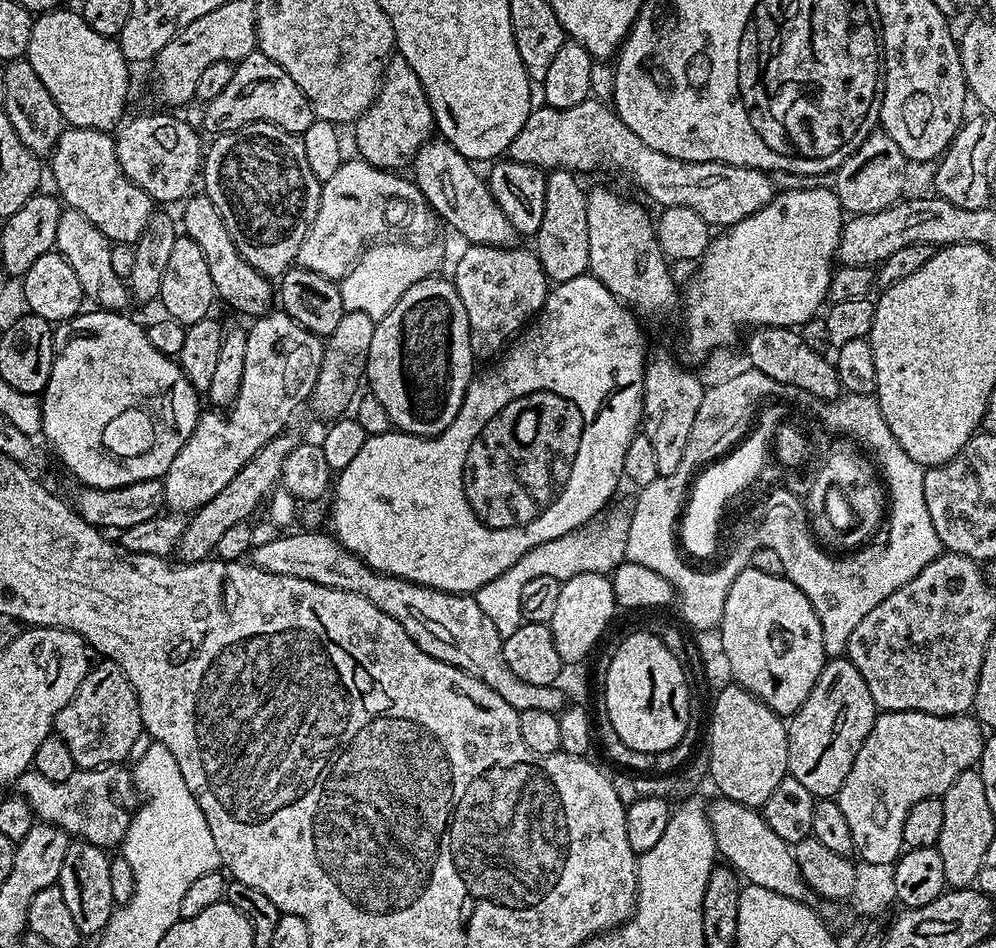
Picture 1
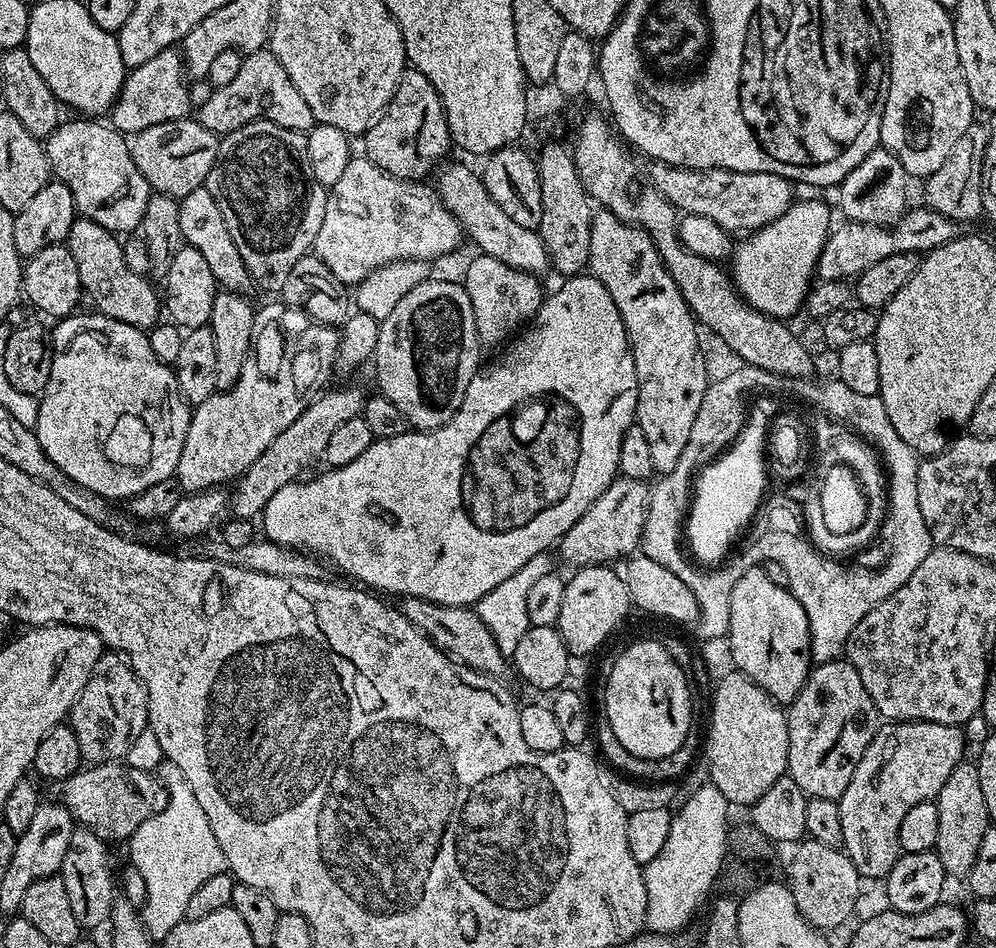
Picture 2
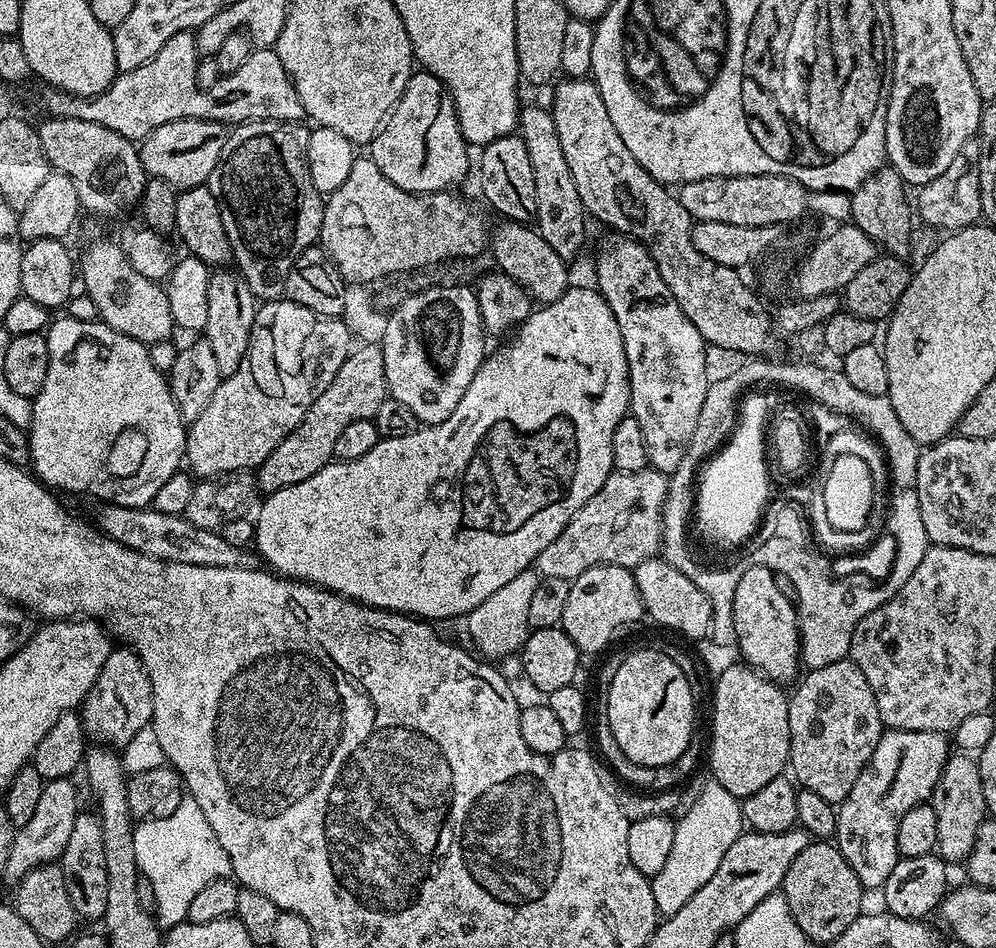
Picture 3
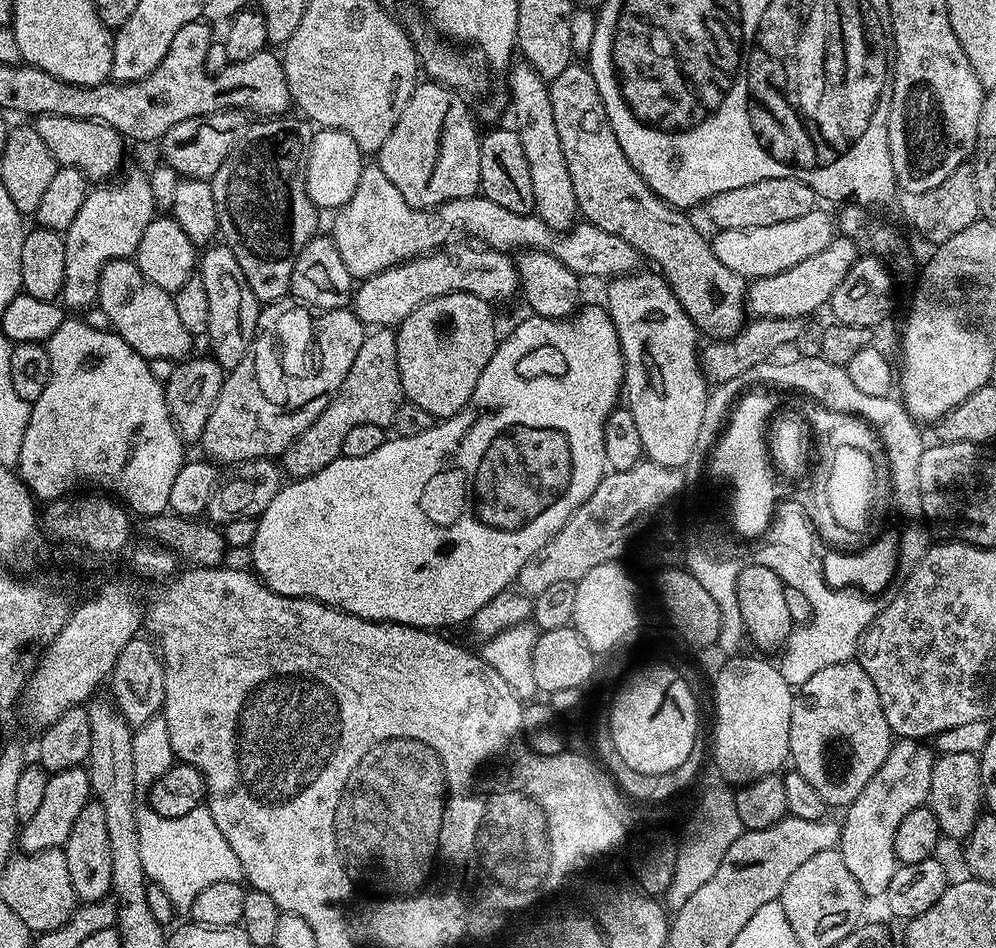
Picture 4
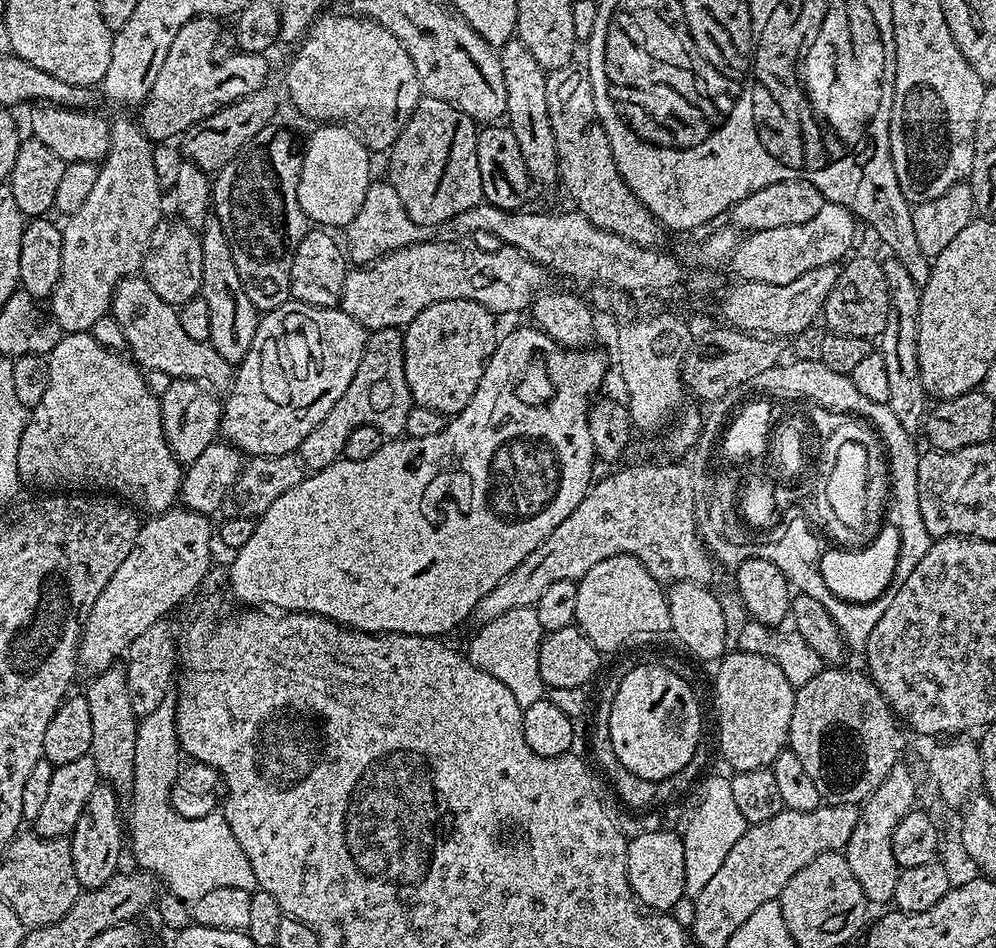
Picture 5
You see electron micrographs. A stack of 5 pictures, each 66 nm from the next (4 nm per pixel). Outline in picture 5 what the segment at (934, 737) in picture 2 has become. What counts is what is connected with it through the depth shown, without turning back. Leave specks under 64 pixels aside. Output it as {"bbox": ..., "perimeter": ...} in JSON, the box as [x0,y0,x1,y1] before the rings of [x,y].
{"bbox":[842,762,916,905],"perimeter":[[[897,762],[890,774],[882,778],[882,786],[878,786],[878,790],[874,790],[874,794],[870,794],[860,808],[854,834],[850,834],[850,842],[842,849],[842,853],[869,905],[887,905],[891,901],[894,882],[898,882],[901,870],[894,862],[894,826],[898,826],[898,822],[902,822],[902,818],[906,818],[906,814],[916,807],[916,780],[904,762]]]}

